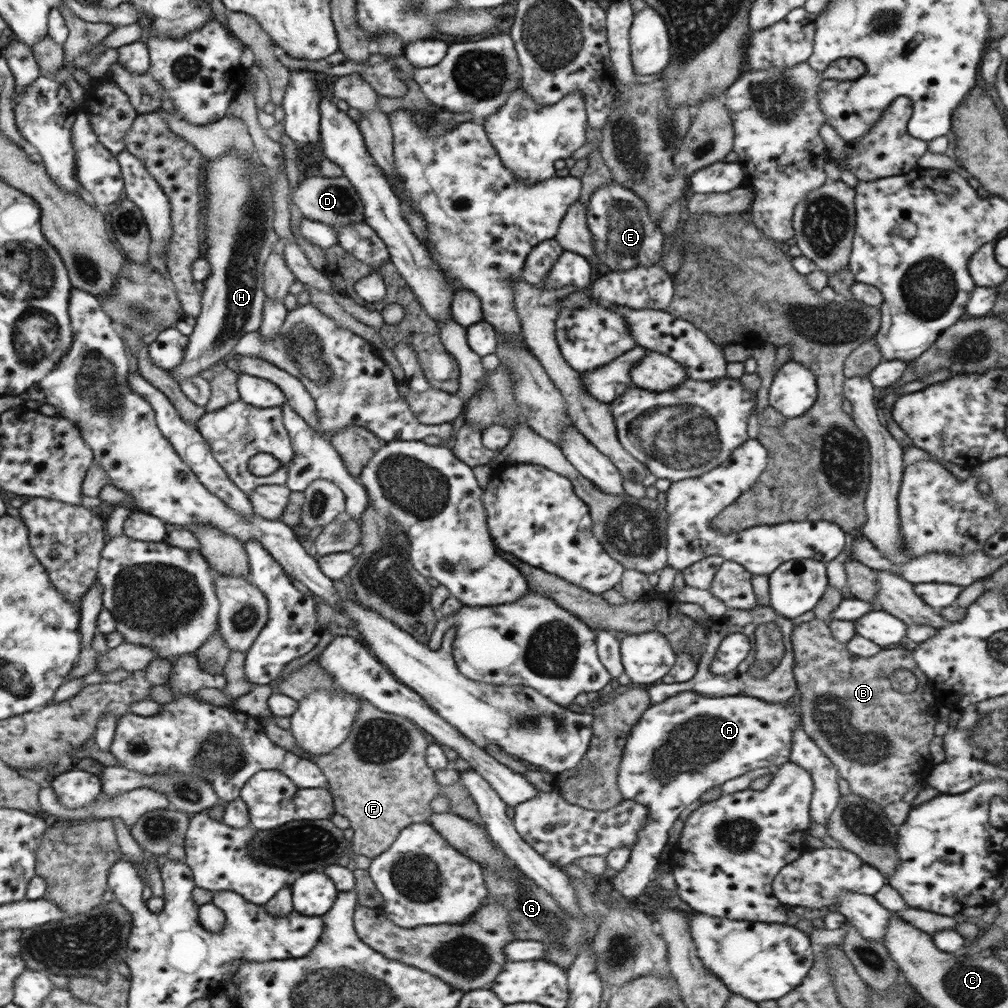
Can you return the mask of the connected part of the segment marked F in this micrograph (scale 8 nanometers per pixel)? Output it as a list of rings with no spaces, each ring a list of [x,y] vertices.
[[[363,701],[351,734],[339,747],[323,755],[310,755],[298,745],[292,733],[273,721],[264,726],[265,734],[274,744],[311,760],[322,769],[333,797],[335,812],[350,820],[353,839],[349,853],[376,858],[388,850],[399,832],[408,825],[422,823],[434,813],[430,804],[442,788],[435,779],[435,771],[426,762],[428,734],[412,720],[381,712],[373,704]]]

